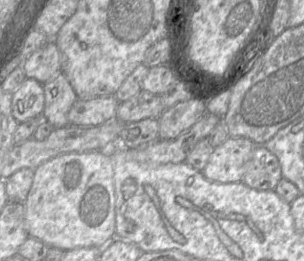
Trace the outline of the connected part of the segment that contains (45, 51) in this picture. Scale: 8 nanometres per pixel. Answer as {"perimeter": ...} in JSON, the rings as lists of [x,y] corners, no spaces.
{"perimeter":[[[54,41],[33,52],[23,62],[26,78],[45,84],[61,72],[61,56]]]}

